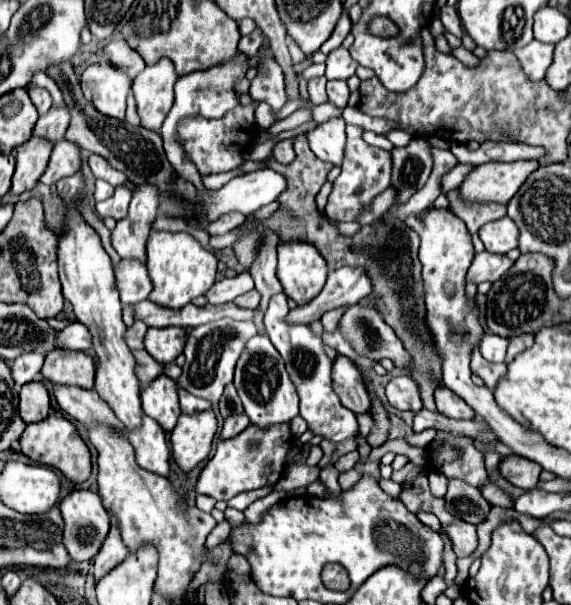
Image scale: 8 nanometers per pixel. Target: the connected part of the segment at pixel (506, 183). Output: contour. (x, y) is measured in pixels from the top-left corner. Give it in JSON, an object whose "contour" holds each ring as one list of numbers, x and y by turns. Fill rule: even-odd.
{"contour":[[489,161,475,165,459,187,465,203,499,203,507,205,523,181,537,169,537,161]]}

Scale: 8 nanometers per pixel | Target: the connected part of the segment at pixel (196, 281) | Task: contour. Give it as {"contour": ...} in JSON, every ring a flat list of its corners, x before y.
{"contour":[[151,231,147,241,147,269,153,281,153,291,149,293,149,299,167,309,181,309,195,297,205,295,207,289,211,289,211,285,215,283,217,259,187,233]]}

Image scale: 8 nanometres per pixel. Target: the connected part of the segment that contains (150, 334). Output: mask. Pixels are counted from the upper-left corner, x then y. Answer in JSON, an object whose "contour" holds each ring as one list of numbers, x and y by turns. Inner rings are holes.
{"contour":[[149,327,145,335,145,349,163,365,173,363,177,355,183,353,183,345,187,341,185,329,179,327]]}

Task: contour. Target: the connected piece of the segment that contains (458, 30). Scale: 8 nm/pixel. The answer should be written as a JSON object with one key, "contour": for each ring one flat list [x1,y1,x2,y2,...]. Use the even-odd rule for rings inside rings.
{"contour":[[449,5,441,7,441,13,439,13,439,17,441,17,441,23,443,23,443,27,445,27,449,33,453,33,455,37,461,37,461,35,463,35,461,19,459,19,459,13,457,13,457,9,455,9,455,7,449,7]]}

